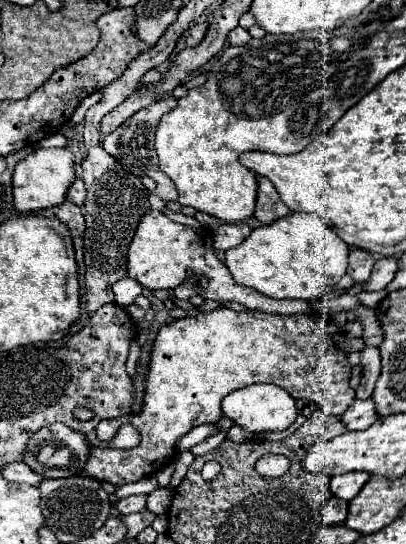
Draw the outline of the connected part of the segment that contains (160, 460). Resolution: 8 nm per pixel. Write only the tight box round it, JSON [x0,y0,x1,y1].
[83,308,355,486]

